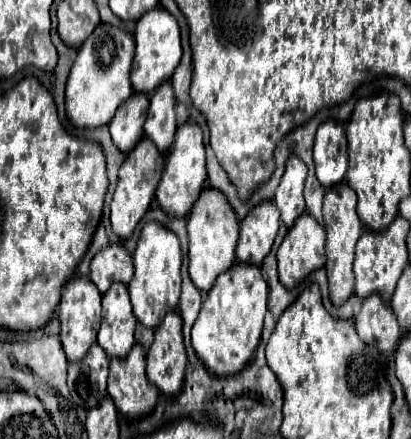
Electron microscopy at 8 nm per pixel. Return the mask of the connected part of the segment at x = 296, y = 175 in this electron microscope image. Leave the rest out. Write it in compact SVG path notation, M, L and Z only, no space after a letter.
M290 155L290 159L286 161L286 171L274 195L274 203L278 205L286 227L292 227L294 221L306 211L304 197L302 197L304 183L306 183L306 171L308 171L306 165L296 155Z

